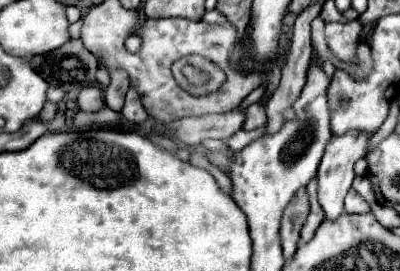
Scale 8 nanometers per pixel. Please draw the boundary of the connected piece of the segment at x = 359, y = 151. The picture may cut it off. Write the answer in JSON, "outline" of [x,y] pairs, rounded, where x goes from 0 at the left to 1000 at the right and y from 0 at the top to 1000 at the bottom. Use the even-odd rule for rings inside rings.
{"outline":[[[860,491],[825,506],[815,535],[815,565],[795,616],[795,742],[815,786],[820,815],[840,815],[860,786],[860,727],[885,661],[885,601],[920,565],[920,535],[935,491]]]}

